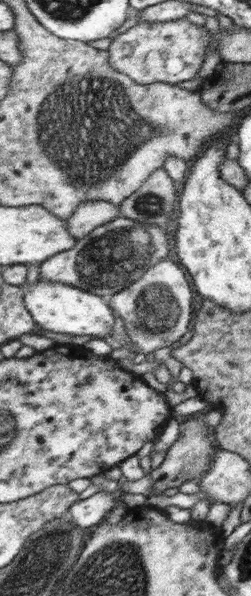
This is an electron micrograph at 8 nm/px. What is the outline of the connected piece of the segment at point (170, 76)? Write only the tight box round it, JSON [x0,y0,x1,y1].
[108,19,212,84]

